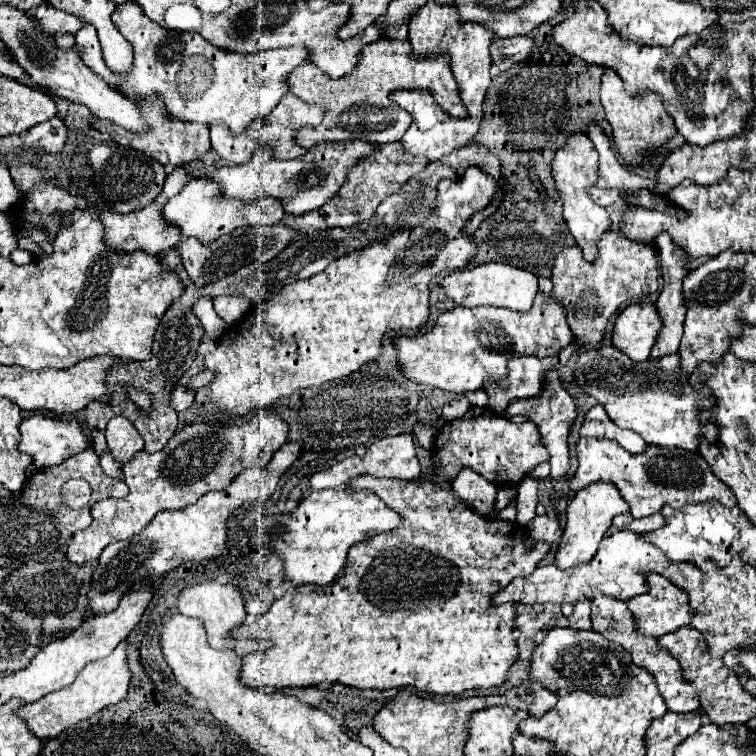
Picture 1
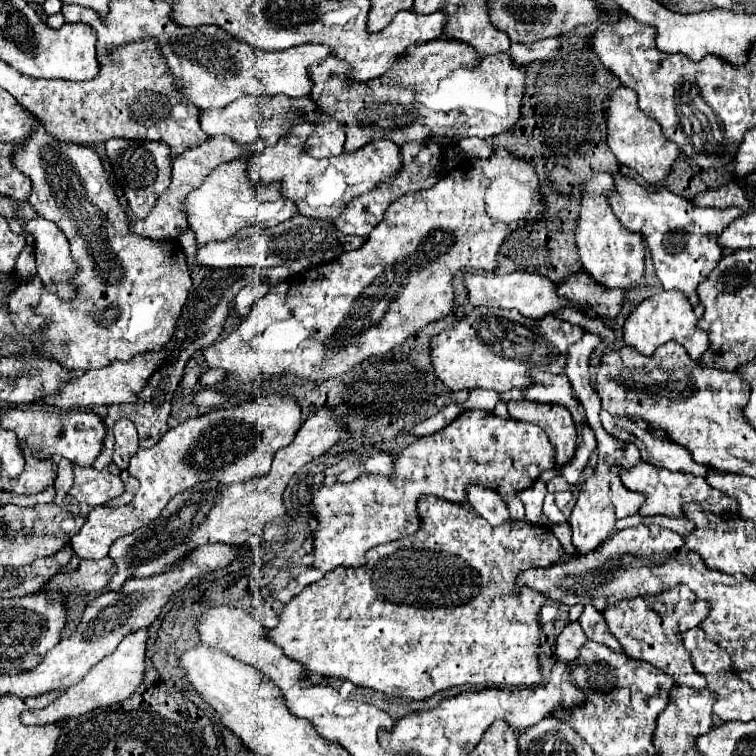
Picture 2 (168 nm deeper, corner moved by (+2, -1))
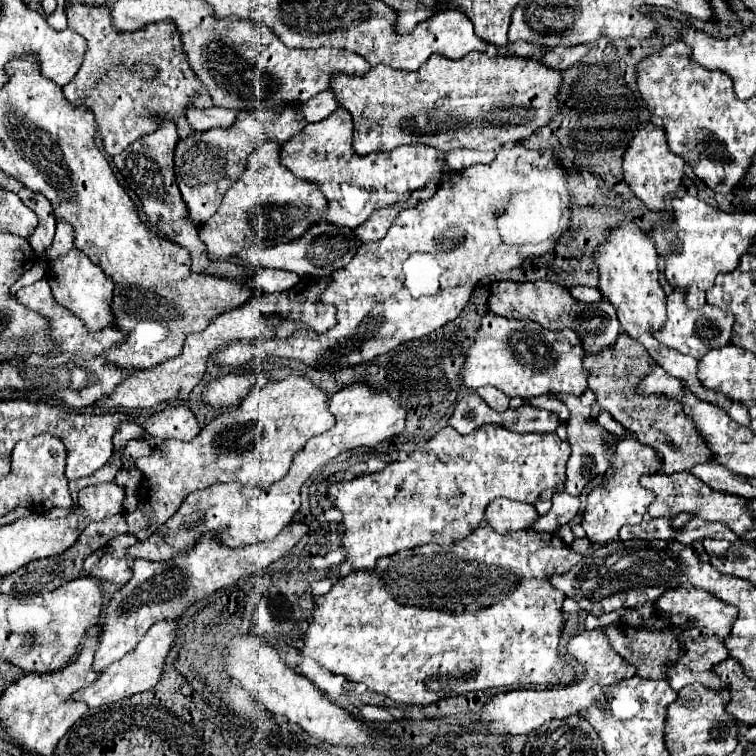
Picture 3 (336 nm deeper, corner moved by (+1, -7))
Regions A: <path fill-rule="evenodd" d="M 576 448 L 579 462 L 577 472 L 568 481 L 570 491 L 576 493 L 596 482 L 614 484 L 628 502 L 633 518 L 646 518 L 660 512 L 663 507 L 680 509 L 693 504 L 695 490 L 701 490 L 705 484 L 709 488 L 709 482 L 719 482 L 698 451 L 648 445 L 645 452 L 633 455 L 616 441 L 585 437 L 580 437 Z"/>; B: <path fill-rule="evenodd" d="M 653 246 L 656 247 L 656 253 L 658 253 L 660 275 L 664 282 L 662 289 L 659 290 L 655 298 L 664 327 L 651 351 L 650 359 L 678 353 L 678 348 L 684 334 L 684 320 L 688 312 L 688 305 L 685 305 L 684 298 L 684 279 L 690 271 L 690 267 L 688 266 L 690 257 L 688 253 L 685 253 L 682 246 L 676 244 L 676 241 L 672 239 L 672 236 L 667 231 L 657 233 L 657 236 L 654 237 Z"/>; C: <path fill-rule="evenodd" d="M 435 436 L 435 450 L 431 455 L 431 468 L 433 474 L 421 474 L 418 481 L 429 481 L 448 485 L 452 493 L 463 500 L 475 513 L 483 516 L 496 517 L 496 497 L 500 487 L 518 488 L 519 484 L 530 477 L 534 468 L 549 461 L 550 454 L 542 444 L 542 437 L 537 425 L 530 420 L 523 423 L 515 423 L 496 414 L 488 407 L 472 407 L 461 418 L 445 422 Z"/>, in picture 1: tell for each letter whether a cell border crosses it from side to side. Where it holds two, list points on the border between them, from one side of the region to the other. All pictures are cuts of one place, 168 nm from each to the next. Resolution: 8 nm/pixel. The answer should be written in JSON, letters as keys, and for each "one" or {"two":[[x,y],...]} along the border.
{"A":"one","B":"one","C":{"two":[[447,484],[464,467],[470,467],[498,488]]}}

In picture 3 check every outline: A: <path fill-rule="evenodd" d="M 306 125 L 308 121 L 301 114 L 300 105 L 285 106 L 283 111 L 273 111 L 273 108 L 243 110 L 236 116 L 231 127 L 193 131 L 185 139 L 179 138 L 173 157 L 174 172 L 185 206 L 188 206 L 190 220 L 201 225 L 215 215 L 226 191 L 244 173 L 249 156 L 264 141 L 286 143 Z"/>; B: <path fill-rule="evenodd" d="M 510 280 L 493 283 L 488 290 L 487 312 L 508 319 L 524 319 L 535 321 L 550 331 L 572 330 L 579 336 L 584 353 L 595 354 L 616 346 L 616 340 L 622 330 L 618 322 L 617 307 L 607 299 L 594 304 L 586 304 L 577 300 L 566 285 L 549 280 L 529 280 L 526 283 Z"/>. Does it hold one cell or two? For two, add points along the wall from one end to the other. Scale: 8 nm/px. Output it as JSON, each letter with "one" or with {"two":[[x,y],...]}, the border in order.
{"A":"one","B":"one"}

